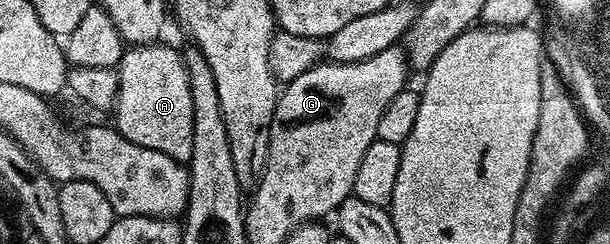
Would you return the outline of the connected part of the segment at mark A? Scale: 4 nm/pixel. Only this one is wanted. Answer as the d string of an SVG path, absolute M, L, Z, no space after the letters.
M155 43L153 45L136 45L127 48L122 54L122 60L118 62L116 68L118 71L118 100L112 110L112 116L115 117L116 128L122 134L124 139L128 139L132 143L136 143L140 147L152 147L152 151L164 151L164 155L168 155L172 159L186 163L189 162L192 155L192 91L188 83L188 71L186 63L181 52L177 53L170 45L162 45L163 43Z

